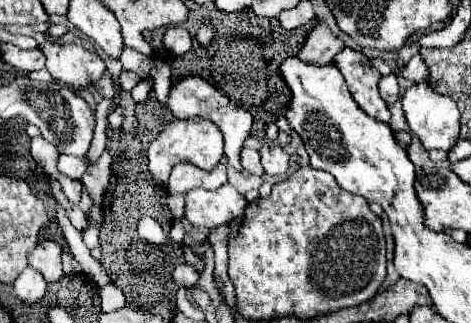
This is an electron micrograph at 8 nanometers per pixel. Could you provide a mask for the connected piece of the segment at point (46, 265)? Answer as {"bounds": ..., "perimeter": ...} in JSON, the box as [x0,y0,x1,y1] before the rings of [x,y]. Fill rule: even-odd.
{"bounds":[27,241,63,283],"perimeter":[[[41,241],[31,251],[31,255],[27,259],[29,259],[31,267],[35,267],[37,271],[43,273],[47,283],[55,283],[63,275],[63,271],[61,271],[61,247],[55,241]]]}

